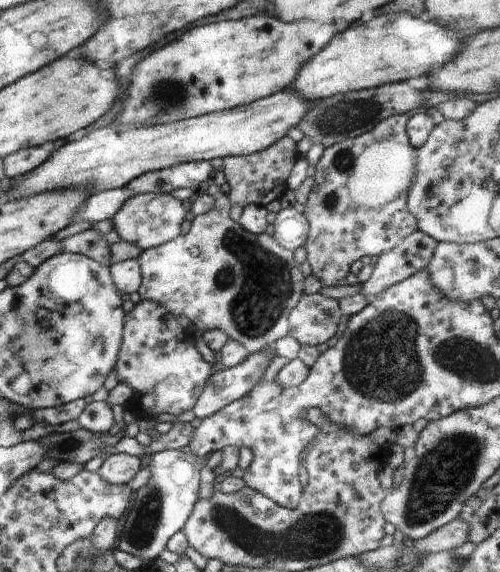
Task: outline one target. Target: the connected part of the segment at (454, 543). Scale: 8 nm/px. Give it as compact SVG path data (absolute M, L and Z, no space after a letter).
M459 516L445 526L433 531L428 537L414 541L414 547L419 552L451 551L468 542L467 525Z

